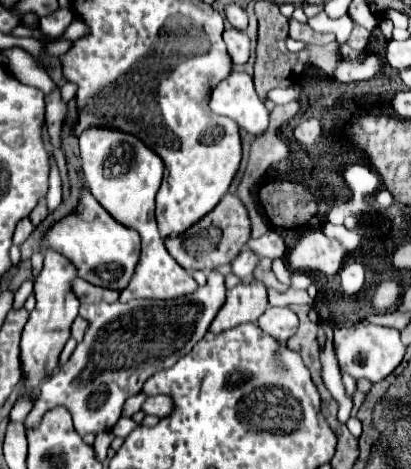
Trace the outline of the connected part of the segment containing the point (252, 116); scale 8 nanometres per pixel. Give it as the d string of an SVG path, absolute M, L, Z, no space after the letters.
M231 71L209 97L209 109L215 115L233 119L241 129L259 135L267 129L269 111L259 101L251 75L243 71Z

